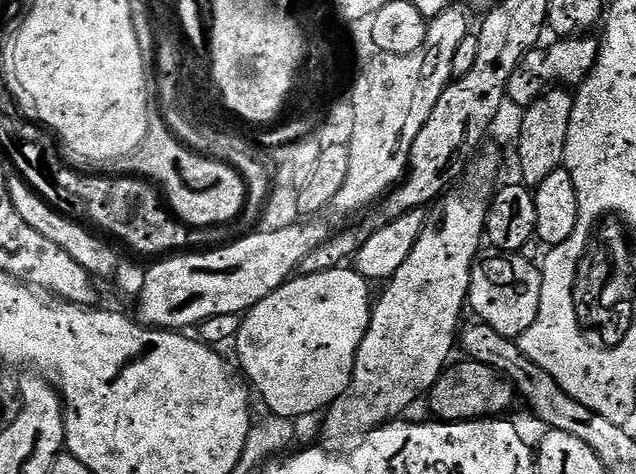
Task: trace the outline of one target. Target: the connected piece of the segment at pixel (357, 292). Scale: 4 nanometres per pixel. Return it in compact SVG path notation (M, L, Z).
M340 267L331 270L321 271L319 274L309 274L307 276L296 276L294 279L285 282L277 291L273 291L265 299L261 299L251 309L248 309L243 322L239 328L233 342L233 348L239 352L239 361L243 364L242 372L246 380L253 386L254 392L263 396L263 401L268 405L270 412L276 418L294 419L293 417L307 417L310 413L326 410L327 406L334 403L349 387L351 382L351 372L355 366L355 356L359 350L359 345L363 341L363 336L367 333L367 328L371 322L371 311L373 308L373 293L371 297L372 286L367 278L356 273L354 268Z

